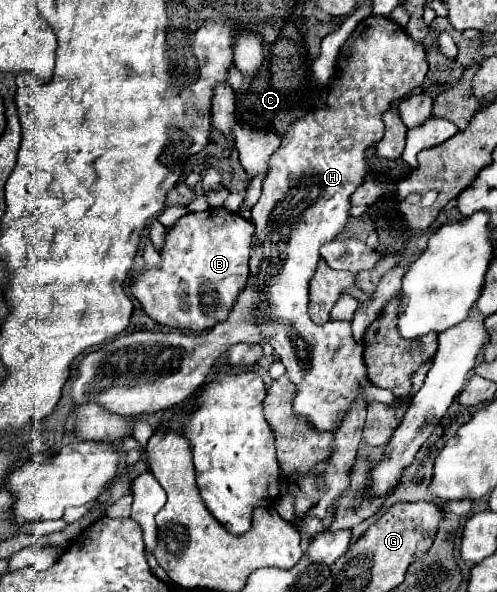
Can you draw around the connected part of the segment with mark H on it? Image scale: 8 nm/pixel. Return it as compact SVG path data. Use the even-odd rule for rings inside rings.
M368 16L342 44L336 62L336 80L324 106L318 112L310 112L304 118L294 120L282 138L280 148L270 158L268 174L262 184L262 196L252 208L252 220L256 226L250 276L246 288L238 294L230 316L204 334L162 334L162 332L132 332L118 336L110 344L96 352L90 352L78 366L78 378L72 384L74 404L96 402L106 410L122 416L152 414L172 408L192 396L206 380L212 364L232 344L272 344L276 356L282 360L290 382L296 386L292 396L292 408L296 416L318 432L336 430L348 414L352 402L362 398L366 404L382 402L394 404L392 392L374 386L368 380L364 364L364 346L352 338L350 322L328 320L326 324L314 324L308 316L308 282L320 260L320 246L330 242L348 222L352 208L350 196L364 182L368 174L366 150L376 146L384 136L382 114L392 108L394 102L406 98L416 90L428 74L426 48L412 40L396 22L382 16Z

